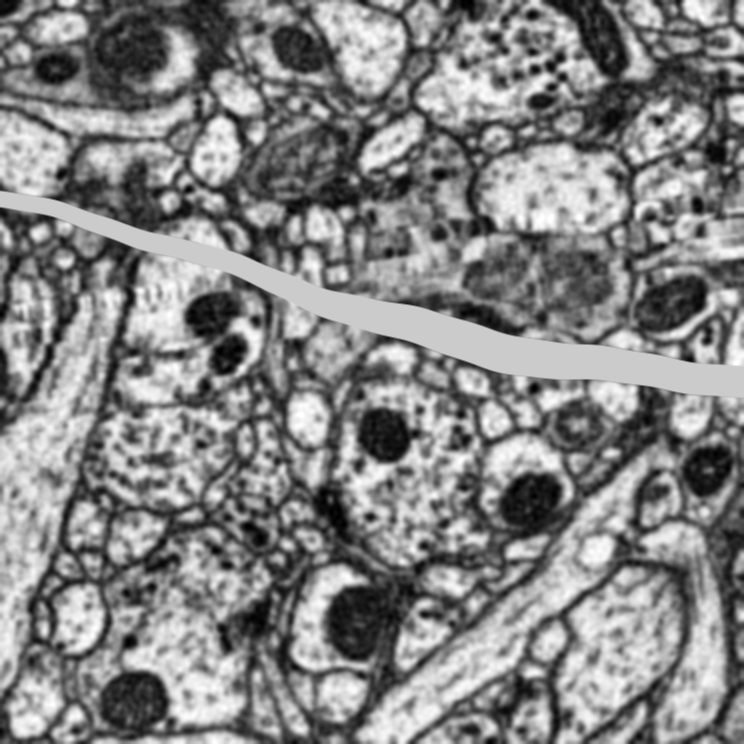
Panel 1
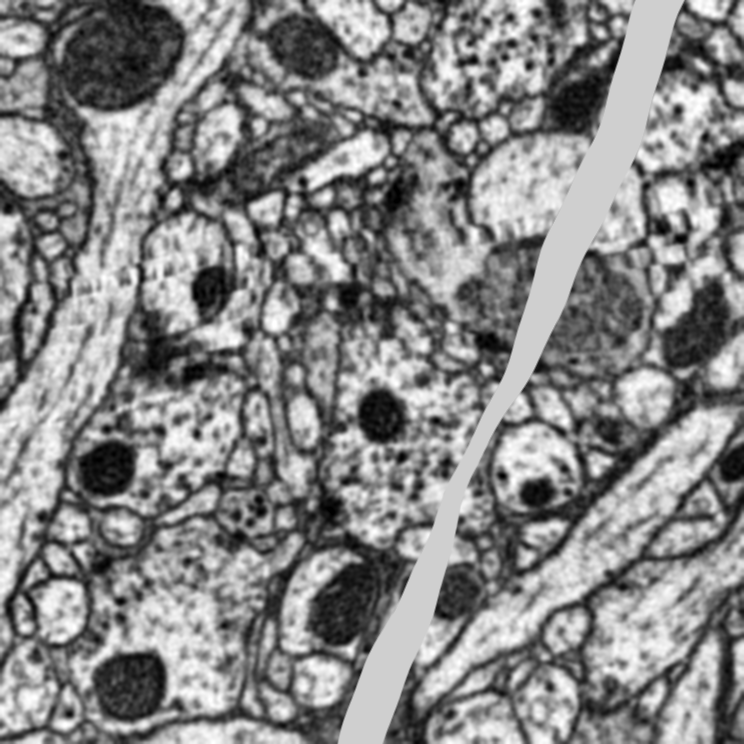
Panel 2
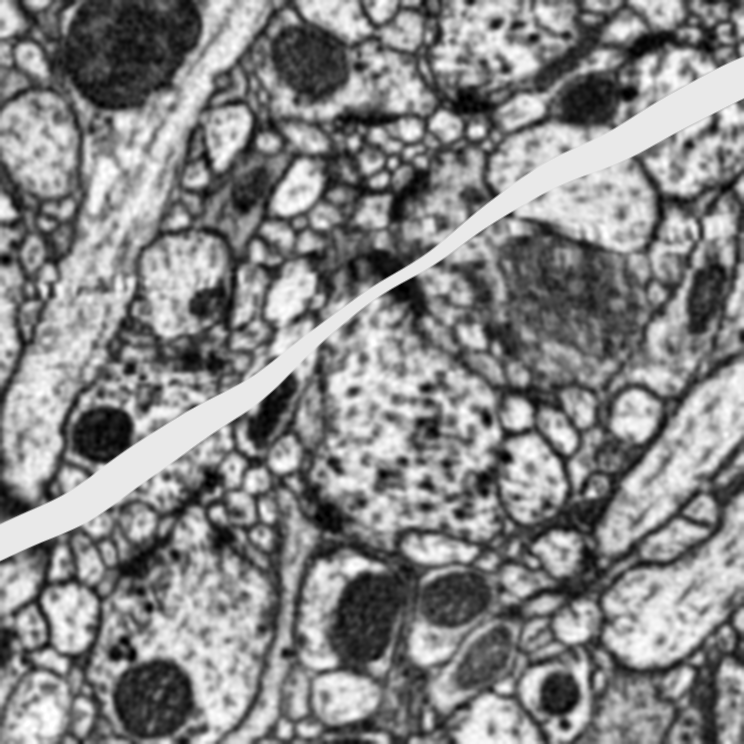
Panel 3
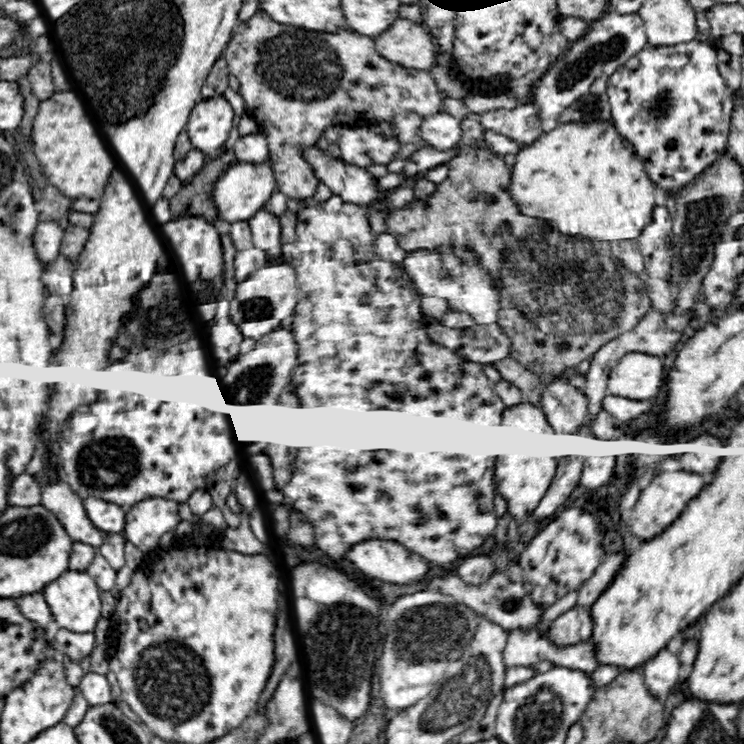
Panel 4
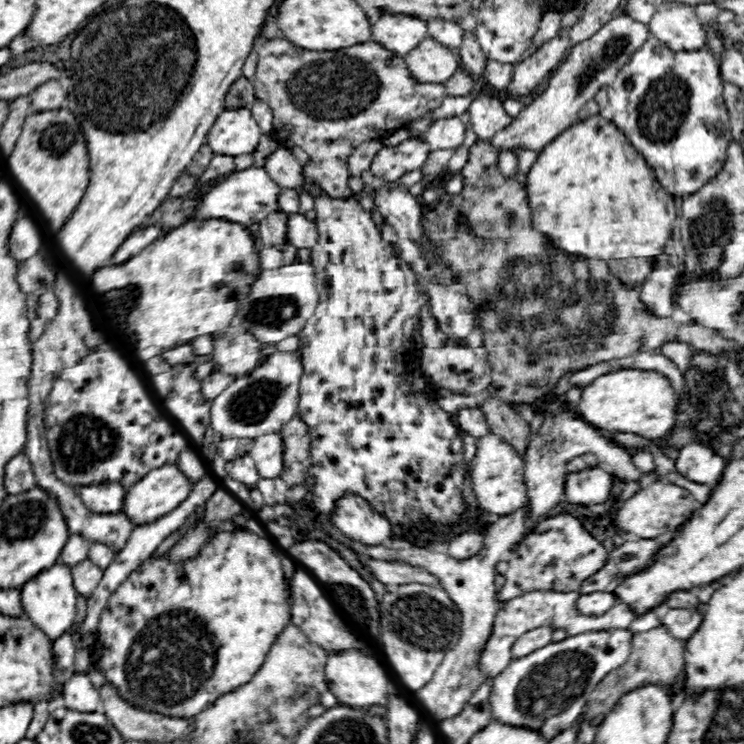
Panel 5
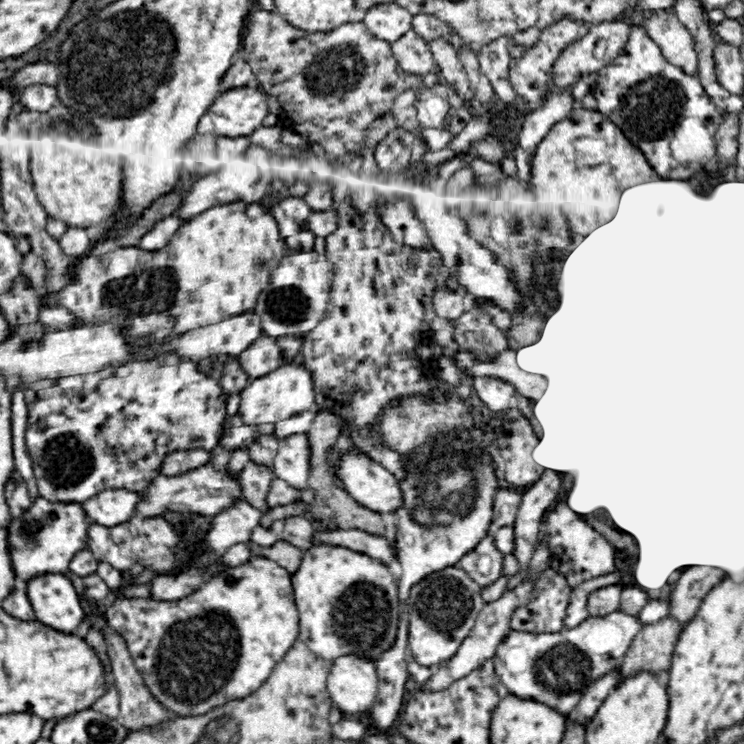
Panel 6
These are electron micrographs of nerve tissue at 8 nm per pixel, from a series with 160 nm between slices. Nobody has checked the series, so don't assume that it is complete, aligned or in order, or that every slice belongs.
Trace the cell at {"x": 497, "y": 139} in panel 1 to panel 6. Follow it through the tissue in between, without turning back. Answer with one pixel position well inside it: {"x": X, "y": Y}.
{"x": 433, "y": 106}

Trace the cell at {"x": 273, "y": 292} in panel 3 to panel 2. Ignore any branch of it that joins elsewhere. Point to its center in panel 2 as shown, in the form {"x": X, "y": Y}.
{"x": 300, "y": 268}

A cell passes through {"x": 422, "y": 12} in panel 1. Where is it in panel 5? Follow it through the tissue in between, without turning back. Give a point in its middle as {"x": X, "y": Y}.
{"x": 432, "y": 63}

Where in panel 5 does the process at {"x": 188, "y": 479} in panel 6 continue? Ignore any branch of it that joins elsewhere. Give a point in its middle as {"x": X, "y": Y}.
{"x": 160, "y": 491}

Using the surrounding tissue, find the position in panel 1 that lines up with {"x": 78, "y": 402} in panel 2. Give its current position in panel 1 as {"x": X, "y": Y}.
{"x": 83, "y": 410}

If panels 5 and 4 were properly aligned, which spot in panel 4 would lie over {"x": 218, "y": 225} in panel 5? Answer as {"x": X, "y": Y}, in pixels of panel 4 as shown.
{"x": 202, "y": 219}

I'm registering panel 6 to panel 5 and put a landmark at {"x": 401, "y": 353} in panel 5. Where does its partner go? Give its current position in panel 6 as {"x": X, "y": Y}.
{"x": 423, "y": 336}

